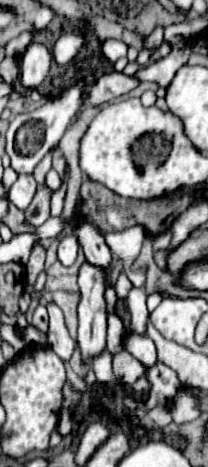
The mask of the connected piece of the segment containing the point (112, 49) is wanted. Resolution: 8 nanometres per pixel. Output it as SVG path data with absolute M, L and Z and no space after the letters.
M105 39L105 41L101 43L101 51L103 51L103 55L105 55L111 63L115 63L117 59L121 59L121 57L127 55L127 45L125 45L123 41Z

